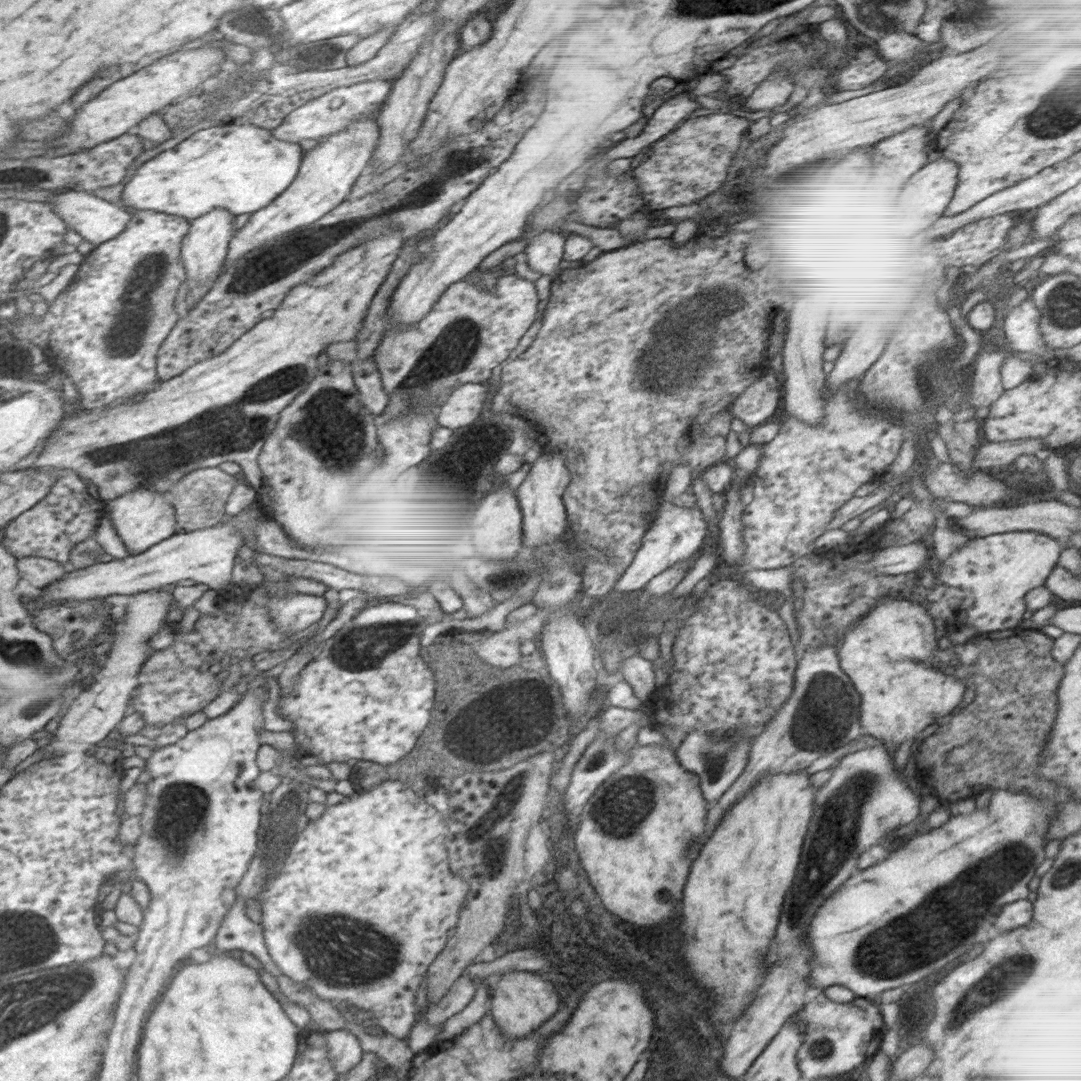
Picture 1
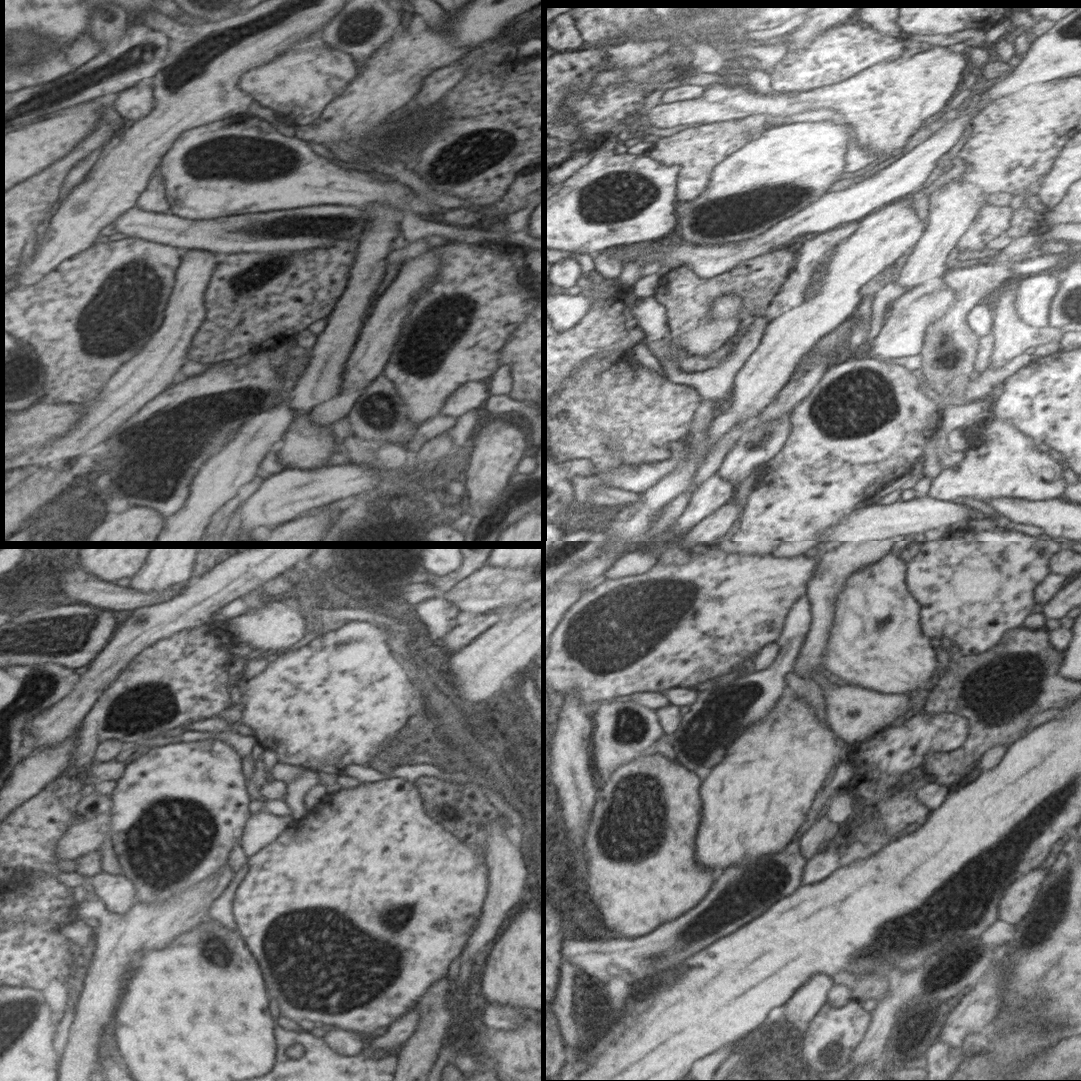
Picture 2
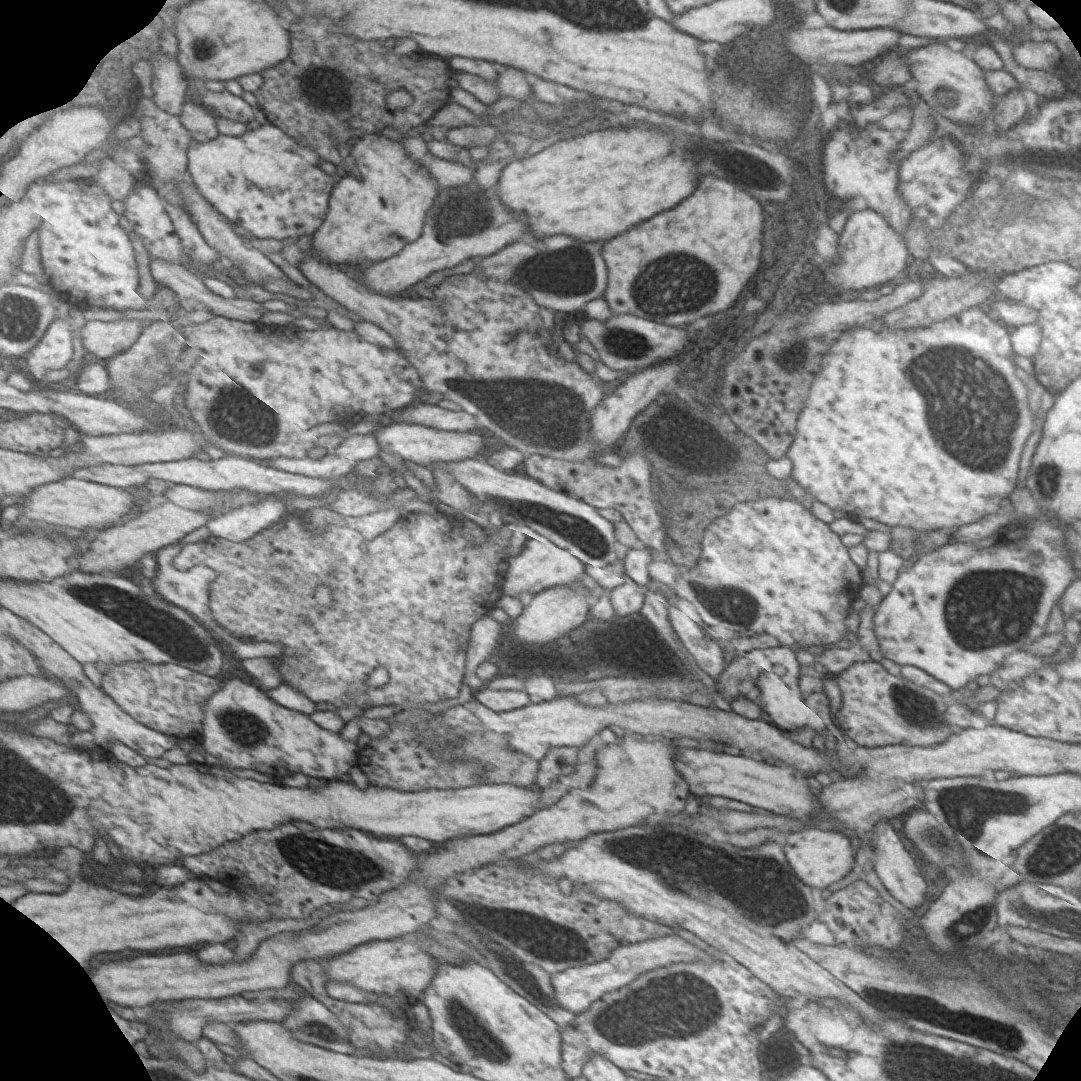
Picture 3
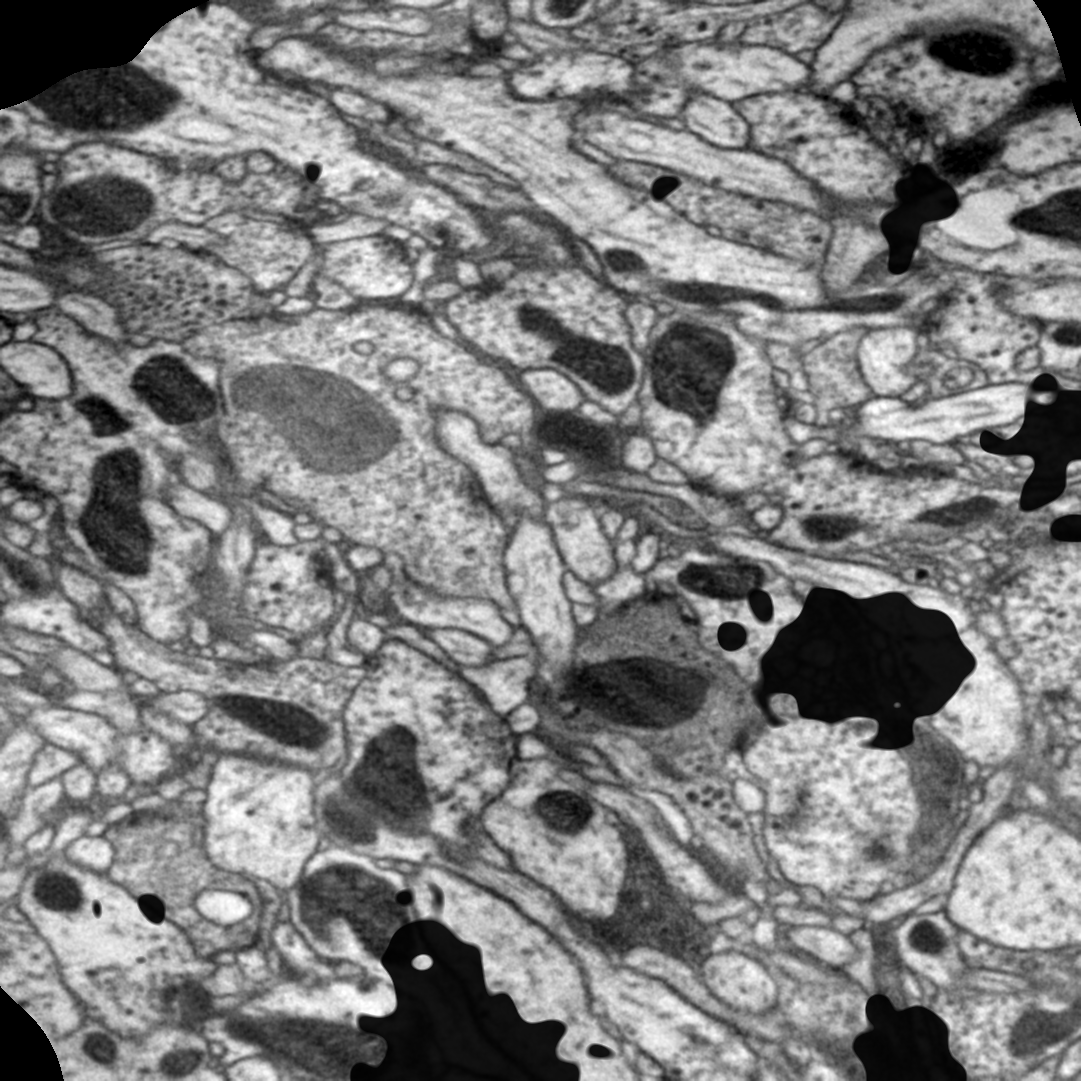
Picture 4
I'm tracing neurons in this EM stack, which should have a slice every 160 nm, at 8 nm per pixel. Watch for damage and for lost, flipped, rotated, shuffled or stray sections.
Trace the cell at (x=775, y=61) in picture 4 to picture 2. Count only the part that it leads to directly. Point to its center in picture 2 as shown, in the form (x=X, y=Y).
(x=240, y=165)

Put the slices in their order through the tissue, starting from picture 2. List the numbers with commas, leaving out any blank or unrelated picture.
2, 3, 1, 4

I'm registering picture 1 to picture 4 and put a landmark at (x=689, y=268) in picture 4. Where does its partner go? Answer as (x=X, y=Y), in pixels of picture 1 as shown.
(x=297, y=347)

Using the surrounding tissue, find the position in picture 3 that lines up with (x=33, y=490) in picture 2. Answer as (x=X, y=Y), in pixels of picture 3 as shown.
(x=860, y=960)

